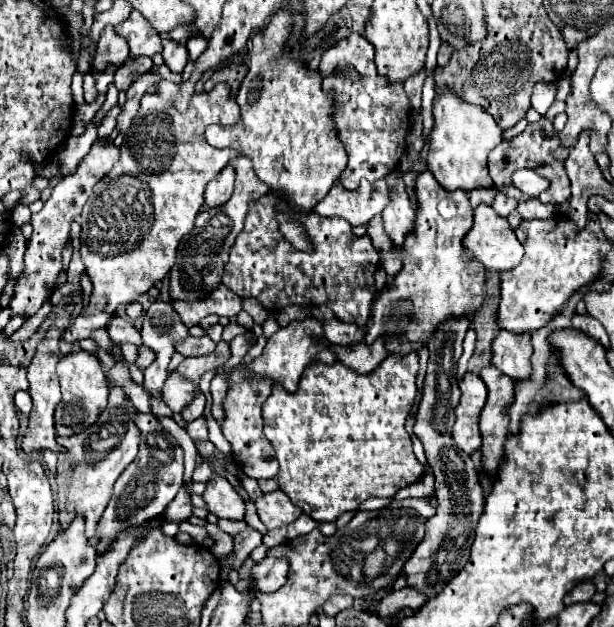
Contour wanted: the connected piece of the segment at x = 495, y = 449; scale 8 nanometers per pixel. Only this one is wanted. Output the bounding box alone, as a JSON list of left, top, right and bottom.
[480,366,514,480]

